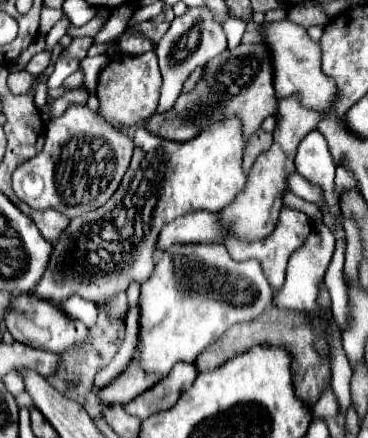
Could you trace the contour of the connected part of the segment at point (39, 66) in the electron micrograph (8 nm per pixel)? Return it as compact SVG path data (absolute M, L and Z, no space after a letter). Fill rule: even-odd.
M42 51L42 53L38 53L38 55L34 55L30 59L30 63L26 65L26 71L32 73L32 75L40 75L50 65L50 61L52 61L52 53L50 51Z

